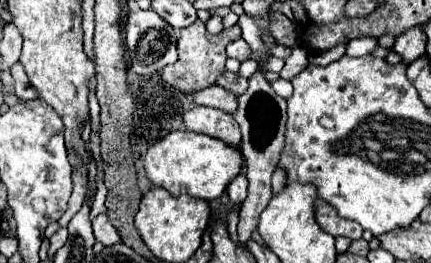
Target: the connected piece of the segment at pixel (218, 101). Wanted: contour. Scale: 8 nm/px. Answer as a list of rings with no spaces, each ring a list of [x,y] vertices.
[[[213,85],[209,89],[203,89],[199,93],[193,95],[193,101],[197,105],[205,105],[205,107],[215,107],[215,109],[221,109],[221,111],[227,111],[227,113],[235,113],[235,109],[239,107],[239,101],[237,101],[237,95],[219,87],[219,85]]]

